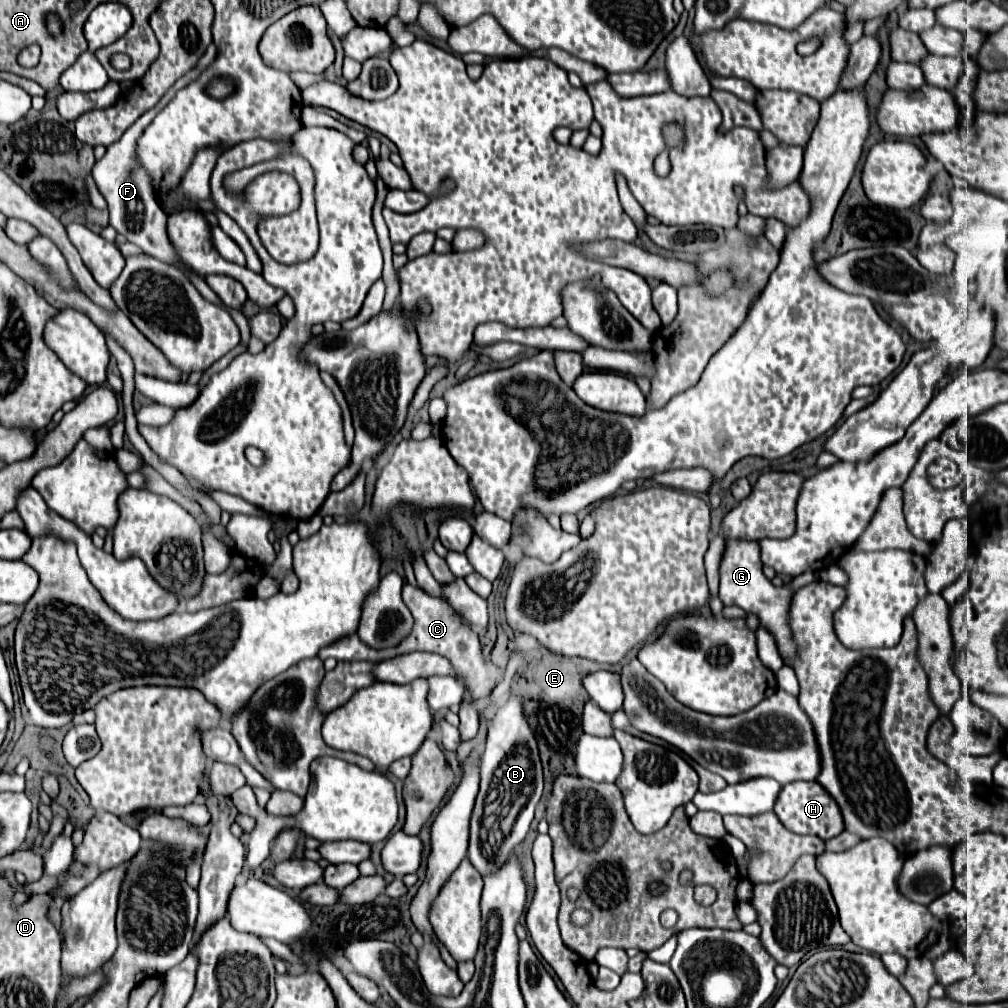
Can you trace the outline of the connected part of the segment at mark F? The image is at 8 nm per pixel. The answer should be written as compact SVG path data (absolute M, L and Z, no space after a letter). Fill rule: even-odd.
M210 44L210 48L206 50L206 54L202 56L202 62L198 62L198 66L194 68L194 72L188 72L186 76L182 76L182 80L178 80L174 84L174 88L170 92L166 92L166 98L160 100L160 104L156 104L156 108L152 108L150 112L142 114L136 124L132 124L124 136L114 142L112 146L108 146L104 158L100 158L96 164L94 164L94 170L92 170L92 176L94 176L94 182L98 186L98 190L102 192L102 196L106 198L108 202L108 210L110 210L110 226L114 226L118 230L118 234L126 236L128 242L140 246L146 254L162 260L162 262L180 262L178 256L174 256L174 252L170 252L170 240L166 240L166 214L162 212L158 200L156 200L156 192L154 192L154 186L152 186L152 178L150 174L142 168L142 164L138 162L138 154L136 154L136 148L138 148L138 138L144 134L146 126L150 124L150 120L156 118L156 114L174 98L174 94L182 88L186 88L188 84L192 84L214 60L216 60L216 46Z

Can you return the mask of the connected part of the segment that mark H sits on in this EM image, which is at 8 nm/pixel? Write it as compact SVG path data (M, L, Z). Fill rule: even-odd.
M818 782L786 784L778 796L778 806L774 806L774 812L780 818L780 822L796 834L812 834L812 836L818 836L822 840L830 840L844 830L840 806L834 802L834 798Z

